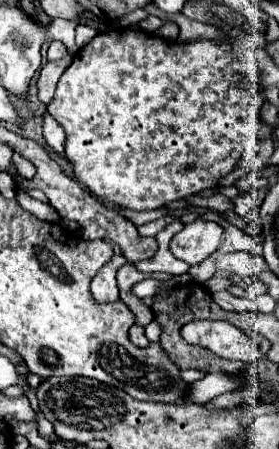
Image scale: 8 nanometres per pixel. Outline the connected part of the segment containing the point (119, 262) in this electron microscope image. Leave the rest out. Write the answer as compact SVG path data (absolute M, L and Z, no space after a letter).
M114 255L110 259L110 263L106 263L96 277L92 279L92 295L96 301L100 303L108 303L108 301L116 301L118 299L118 285L116 285L116 271L128 263L128 259L124 255Z

